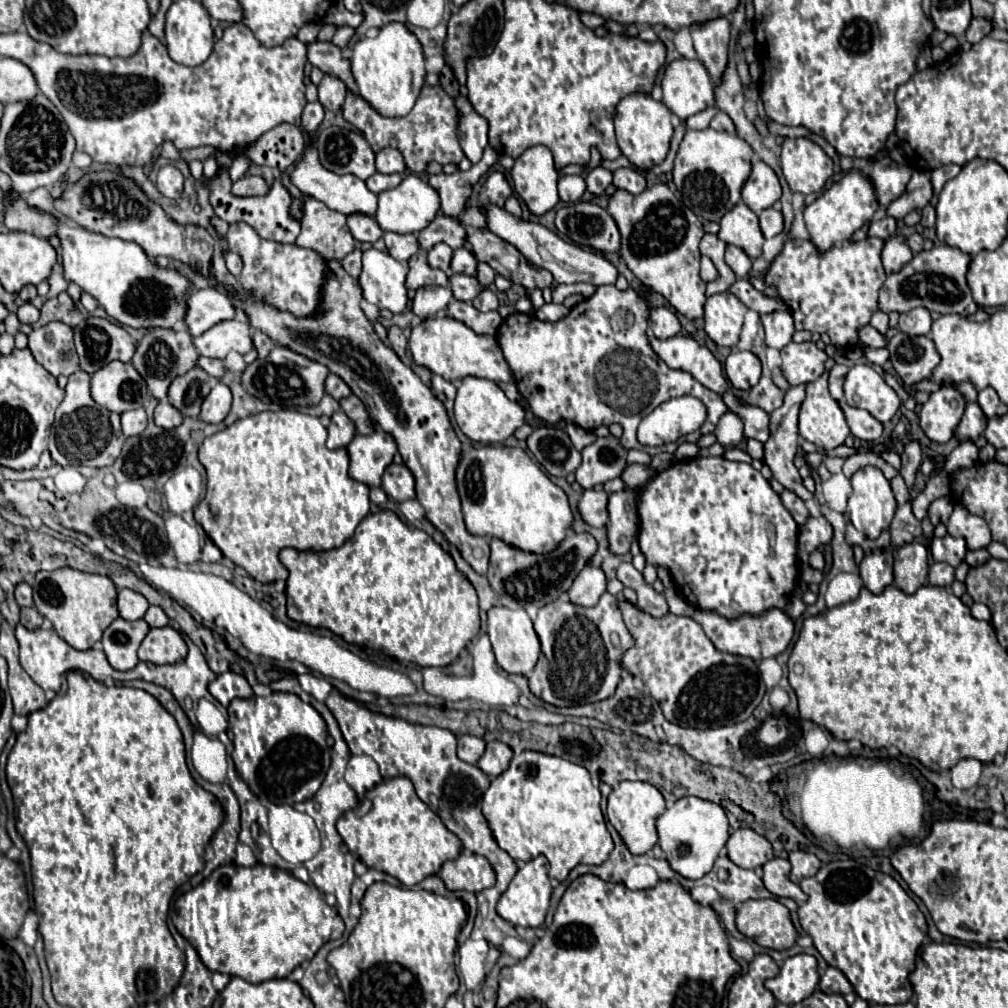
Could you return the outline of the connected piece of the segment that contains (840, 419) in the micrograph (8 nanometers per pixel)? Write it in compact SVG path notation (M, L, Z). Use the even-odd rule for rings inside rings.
M829 357L823 376L807 384L807 398L803 400L799 412L799 434L819 450L833 450L849 436L843 410L829 394L828 375L834 364Z

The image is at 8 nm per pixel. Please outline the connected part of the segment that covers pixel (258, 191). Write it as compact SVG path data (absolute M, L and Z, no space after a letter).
M245 176L233 184L235 196L265 196L269 192L269 186L261 176Z

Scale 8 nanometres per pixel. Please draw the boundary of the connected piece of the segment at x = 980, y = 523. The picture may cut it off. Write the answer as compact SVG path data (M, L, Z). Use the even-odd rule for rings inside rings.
M955 504L955 510L947 522L947 530L951 536L961 536L967 540L969 550L987 548L991 544L991 530L981 516L971 514L961 504Z

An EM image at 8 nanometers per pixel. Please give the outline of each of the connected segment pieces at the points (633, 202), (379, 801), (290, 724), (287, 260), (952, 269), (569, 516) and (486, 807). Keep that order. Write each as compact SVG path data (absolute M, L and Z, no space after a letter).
M655 184L647 188L639 196L633 196L625 190L615 190L609 198L607 212L615 218L619 232L621 232L621 258L627 268L645 284L651 286L655 292L665 296L677 312L685 318L703 318L703 304L705 304L705 282L699 276L699 240L705 234L701 220L681 204L681 200L667 188L667 184Z
M387 778L367 792L373 802L365 816L347 812L337 822L337 830L347 848L369 868L395 876L403 886L411 888L423 878L437 874L443 862L461 854L461 840L445 828L441 818L419 800L409 778Z
M273 692L265 698L253 696L247 700L235 698L227 710L235 744L231 758L249 790L273 804L293 806L311 800L331 764L327 726L321 714L291 692Z
M245 222L231 224L227 240L229 240L229 250L237 252L243 258L241 286L247 292L255 294L257 298L265 300L267 304L279 310L289 310L295 316L309 316L317 310L319 288L325 282L325 266L327 266L327 262L317 252L299 248L295 244L263 240Z
M931 248L931 250L921 250L915 254L905 268L899 272L887 274L887 280L881 286L879 292L879 310L889 314L889 312L909 312L917 306L923 306L931 312L937 314L973 314L977 310L977 304L971 298L971 290L967 286L965 274L969 270L971 256L963 254L959 248Z
M465 448L457 466L457 490L463 504L465 524L471 534L499 538L523 552L553 552L573 524L573 510L567 494L553 484L521 448Z
M525 750L513 756L509 768L499 774L483 794L481 809L495 842L509 852L513 860L531 860L543 854L549 860L549 876L563 882L577 864L603 864L613 850L611 834L607 832L601 808L599 788L591 784L591 776L583 766L571 764L559 756Z

